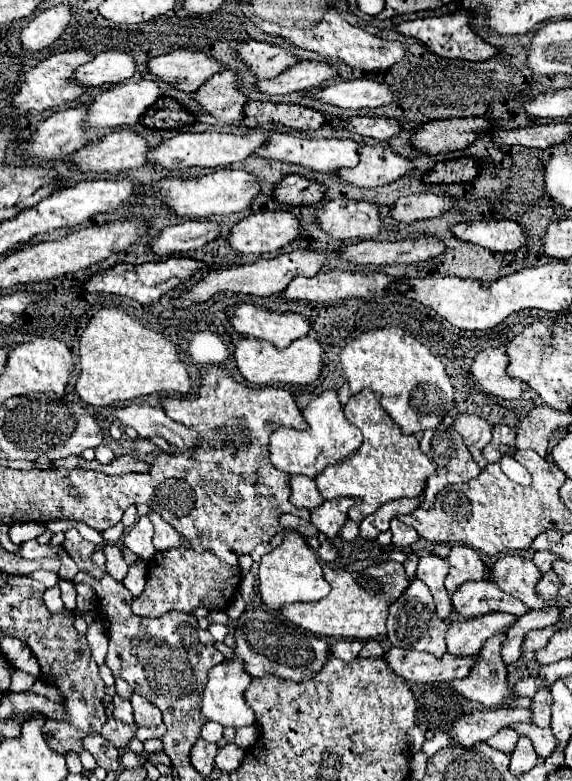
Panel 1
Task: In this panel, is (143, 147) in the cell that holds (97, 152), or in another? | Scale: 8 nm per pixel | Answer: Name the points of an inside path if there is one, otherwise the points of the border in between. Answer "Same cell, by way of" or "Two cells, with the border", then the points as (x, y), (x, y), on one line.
Same cell, by way of (120, 154)

